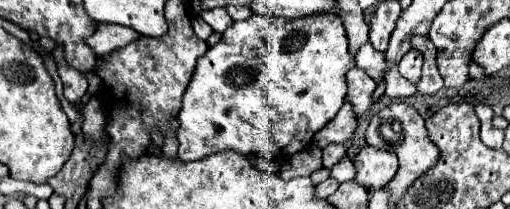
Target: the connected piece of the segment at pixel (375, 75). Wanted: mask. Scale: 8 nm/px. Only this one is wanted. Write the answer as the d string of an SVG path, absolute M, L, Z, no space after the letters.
M365 42L355 54L355 64L357 64L357 68L365 70L375 82L379 82L381 72L385 70L385 56L381 52L377 52L369 42Z

